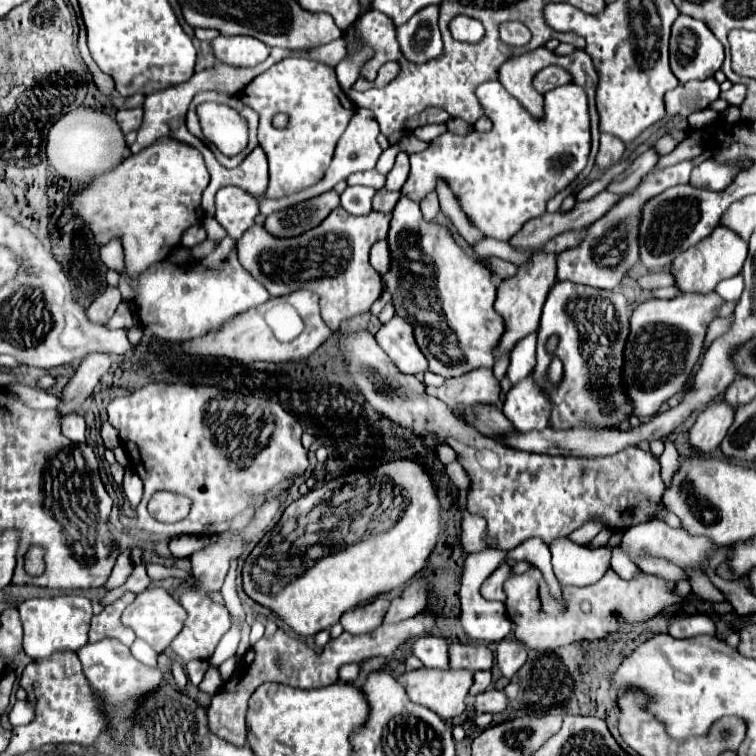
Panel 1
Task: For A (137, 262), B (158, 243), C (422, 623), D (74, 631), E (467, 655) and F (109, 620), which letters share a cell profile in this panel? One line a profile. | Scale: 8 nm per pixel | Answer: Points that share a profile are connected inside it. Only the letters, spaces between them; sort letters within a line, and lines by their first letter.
A B
C
D
E
F

